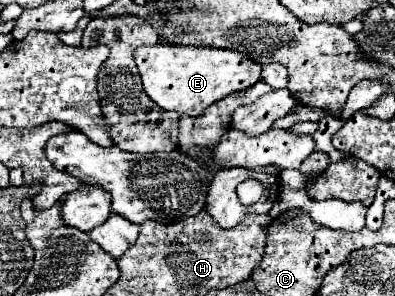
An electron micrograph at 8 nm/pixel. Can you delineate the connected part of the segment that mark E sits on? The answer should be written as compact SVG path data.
M157 43L151 47L137 47L135 63L143 77L145 93L165 111L177 111L179 115L197 117L215 101L247 89L261 79L261 67L249 61L241 53L229 49L209 47L171 47Z

